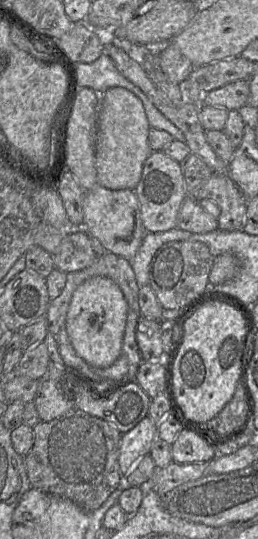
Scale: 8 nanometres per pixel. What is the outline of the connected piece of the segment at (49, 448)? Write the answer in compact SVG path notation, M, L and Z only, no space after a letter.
M73 408L61 417L33 427L34 442L24 457L26 472L31 487L45 493L57 495L73 502L87 513L101 507L120 483L122 473L119 467L119 452L123 433L112 423Z

